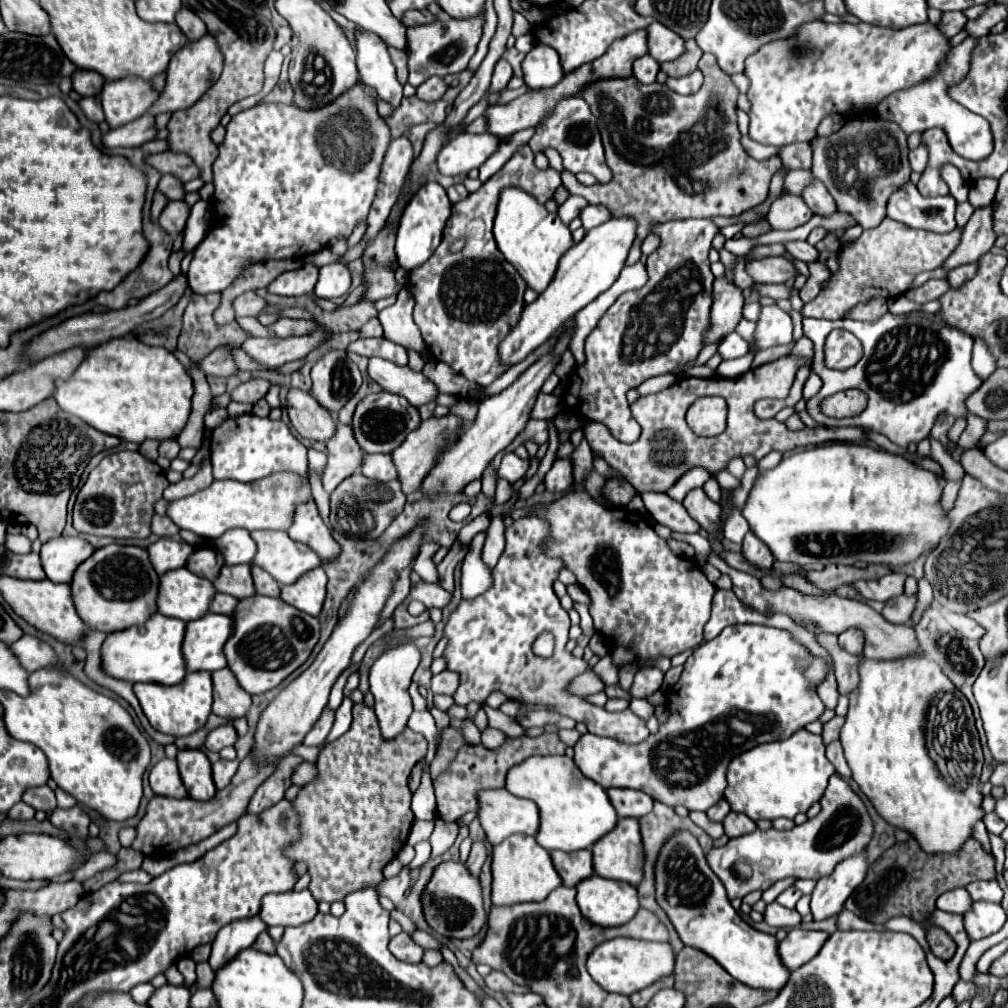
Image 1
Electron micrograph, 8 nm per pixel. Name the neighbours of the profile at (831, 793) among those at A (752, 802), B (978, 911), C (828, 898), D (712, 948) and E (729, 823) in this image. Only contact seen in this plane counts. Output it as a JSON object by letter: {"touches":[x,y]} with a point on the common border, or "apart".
{"A":{"touches":[825,787]},"B":"apart","C":{"touches":[839,863]},"D":{"touches":[717,878]},"E":{"touches":[743,834]}}

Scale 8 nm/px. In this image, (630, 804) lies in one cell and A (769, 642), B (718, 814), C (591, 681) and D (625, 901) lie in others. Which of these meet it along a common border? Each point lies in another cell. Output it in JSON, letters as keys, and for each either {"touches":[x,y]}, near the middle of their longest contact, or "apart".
{"A":{"touches":[632,788]},"B":"apart","C":"apart","D":"apart"}

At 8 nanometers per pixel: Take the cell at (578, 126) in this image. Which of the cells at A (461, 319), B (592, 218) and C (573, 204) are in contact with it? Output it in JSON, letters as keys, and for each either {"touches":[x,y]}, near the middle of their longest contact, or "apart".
{"A":{"touches":[531,148]},"B":"apart","C":"apart"}

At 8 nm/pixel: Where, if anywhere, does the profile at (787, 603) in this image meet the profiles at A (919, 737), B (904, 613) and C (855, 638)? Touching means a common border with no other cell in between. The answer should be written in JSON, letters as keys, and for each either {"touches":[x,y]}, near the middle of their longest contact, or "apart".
{"A":{"touches":[893,659]},"B":{"touches":[892,622]},"C":{"touches":[856,629]}}

